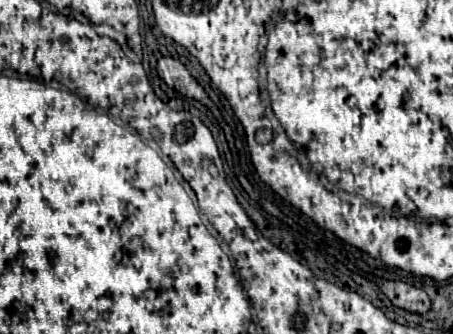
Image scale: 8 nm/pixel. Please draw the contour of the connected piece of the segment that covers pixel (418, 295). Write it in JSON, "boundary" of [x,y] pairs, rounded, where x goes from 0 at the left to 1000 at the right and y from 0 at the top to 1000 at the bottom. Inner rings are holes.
{"boundary":[[[857,838],[857,844],[843,850],[839,868],[857,886],[857,898],[870,916],[892,922],[901,934],[932,940],[932,934],[949,928],[945,880],[936,868],[927,868],[927,862],[918,862],[918,856],[905,856],[896,844],[865,844],[865,838]]]}

